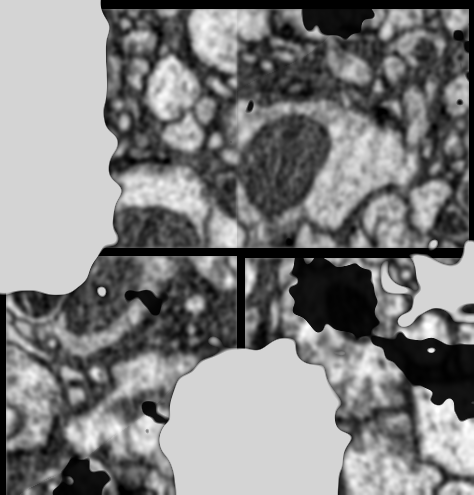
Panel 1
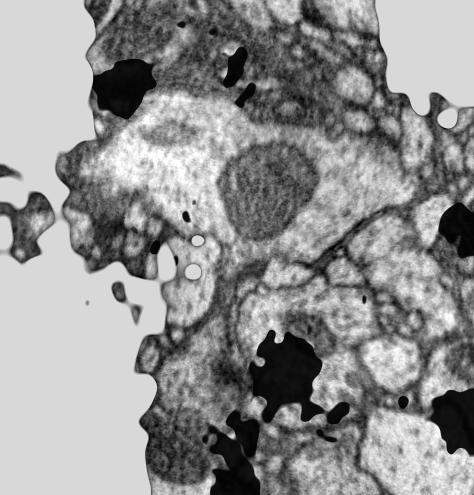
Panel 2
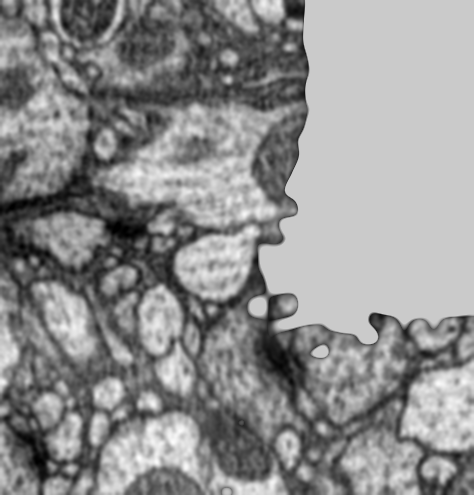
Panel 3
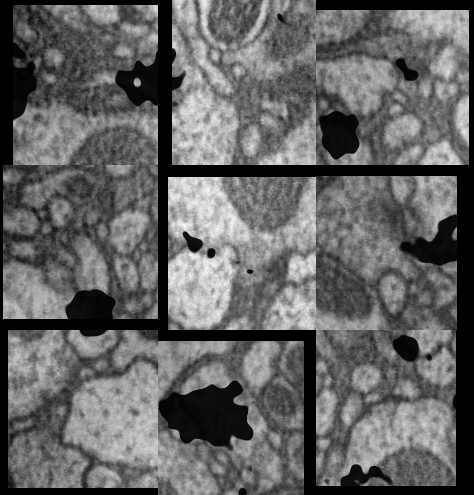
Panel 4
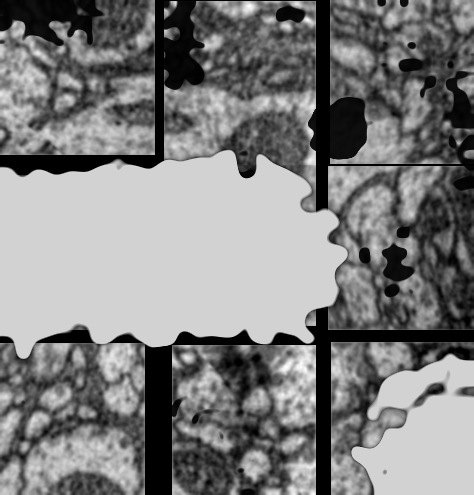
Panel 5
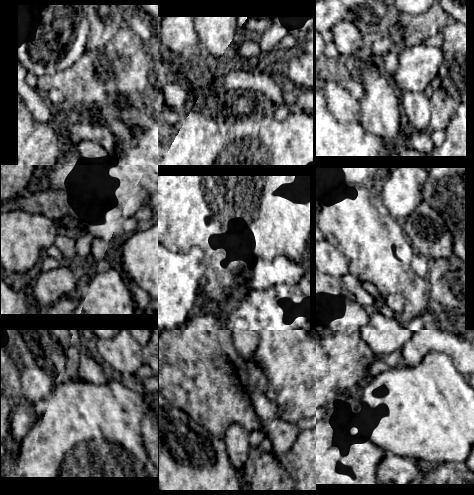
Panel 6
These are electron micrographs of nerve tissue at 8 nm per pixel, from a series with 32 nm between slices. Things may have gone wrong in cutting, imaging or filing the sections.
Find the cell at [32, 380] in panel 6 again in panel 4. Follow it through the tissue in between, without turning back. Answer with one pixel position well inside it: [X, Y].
[366, 377]

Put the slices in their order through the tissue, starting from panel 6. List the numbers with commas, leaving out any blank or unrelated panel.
6, 4, 3, 2, 5, 1

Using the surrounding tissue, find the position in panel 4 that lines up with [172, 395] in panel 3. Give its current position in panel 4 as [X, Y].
[430, 387]

